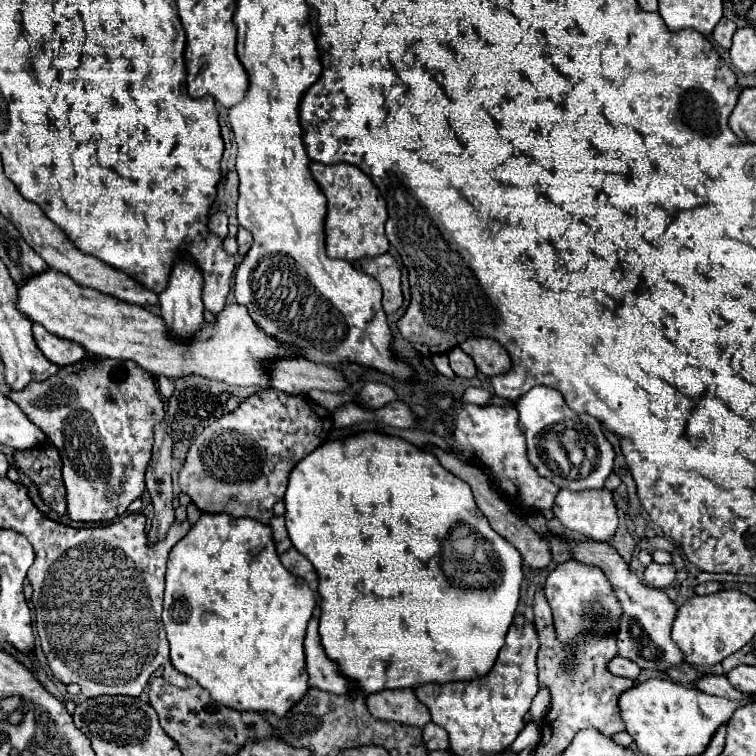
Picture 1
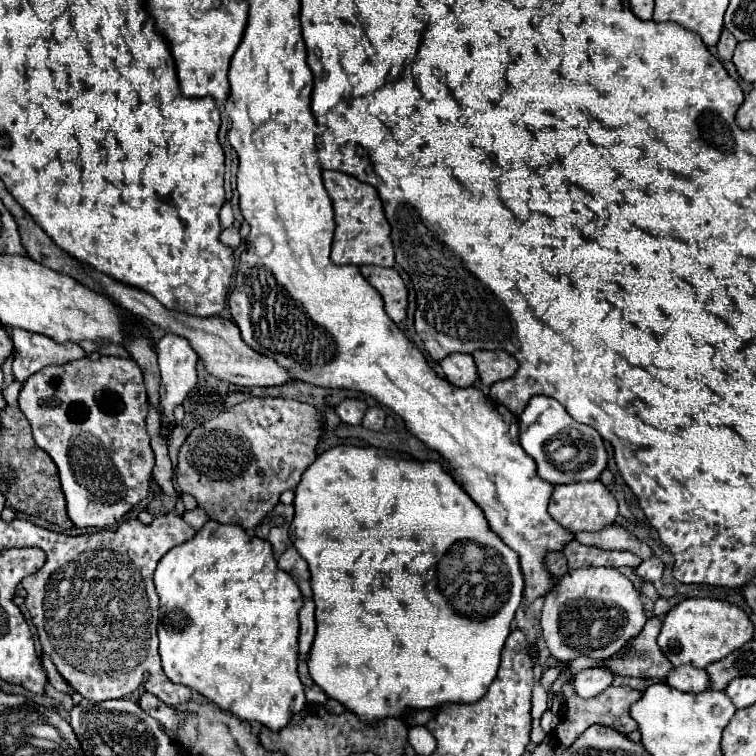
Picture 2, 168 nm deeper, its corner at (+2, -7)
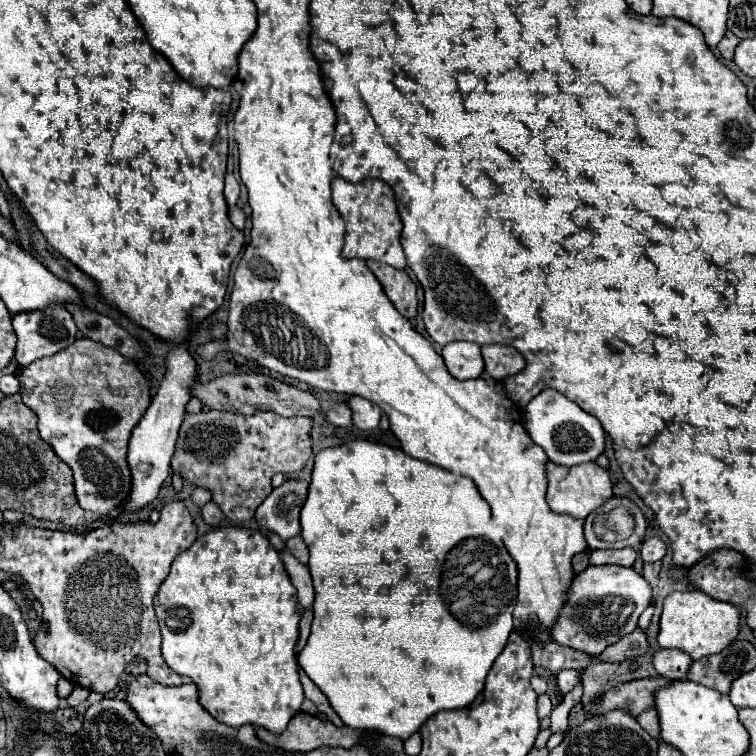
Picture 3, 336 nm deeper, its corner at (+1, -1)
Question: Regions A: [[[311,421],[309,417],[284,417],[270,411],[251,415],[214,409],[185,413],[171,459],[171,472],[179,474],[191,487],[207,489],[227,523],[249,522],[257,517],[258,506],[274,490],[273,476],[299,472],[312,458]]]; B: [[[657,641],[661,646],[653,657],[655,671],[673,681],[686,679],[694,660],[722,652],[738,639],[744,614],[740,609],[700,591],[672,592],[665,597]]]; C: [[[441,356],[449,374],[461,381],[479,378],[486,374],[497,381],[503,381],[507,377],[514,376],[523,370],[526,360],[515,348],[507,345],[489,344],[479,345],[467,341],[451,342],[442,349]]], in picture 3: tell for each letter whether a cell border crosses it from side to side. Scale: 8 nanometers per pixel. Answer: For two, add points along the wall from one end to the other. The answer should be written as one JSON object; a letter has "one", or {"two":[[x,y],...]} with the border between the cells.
{"A":"one","B":{"two":[[661,649],[678,648],[685,652],[693,661]]},"C":{"two":[[482,345],[480,351],[484,373]]}}

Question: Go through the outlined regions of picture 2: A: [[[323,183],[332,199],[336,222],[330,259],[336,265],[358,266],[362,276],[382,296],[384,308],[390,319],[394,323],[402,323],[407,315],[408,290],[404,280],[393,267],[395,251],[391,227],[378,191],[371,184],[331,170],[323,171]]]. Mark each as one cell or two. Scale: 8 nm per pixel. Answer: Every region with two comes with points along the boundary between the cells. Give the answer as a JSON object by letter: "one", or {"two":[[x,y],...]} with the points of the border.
{"A":{"two":[[358,266],[372,264],[392,267]]}}

